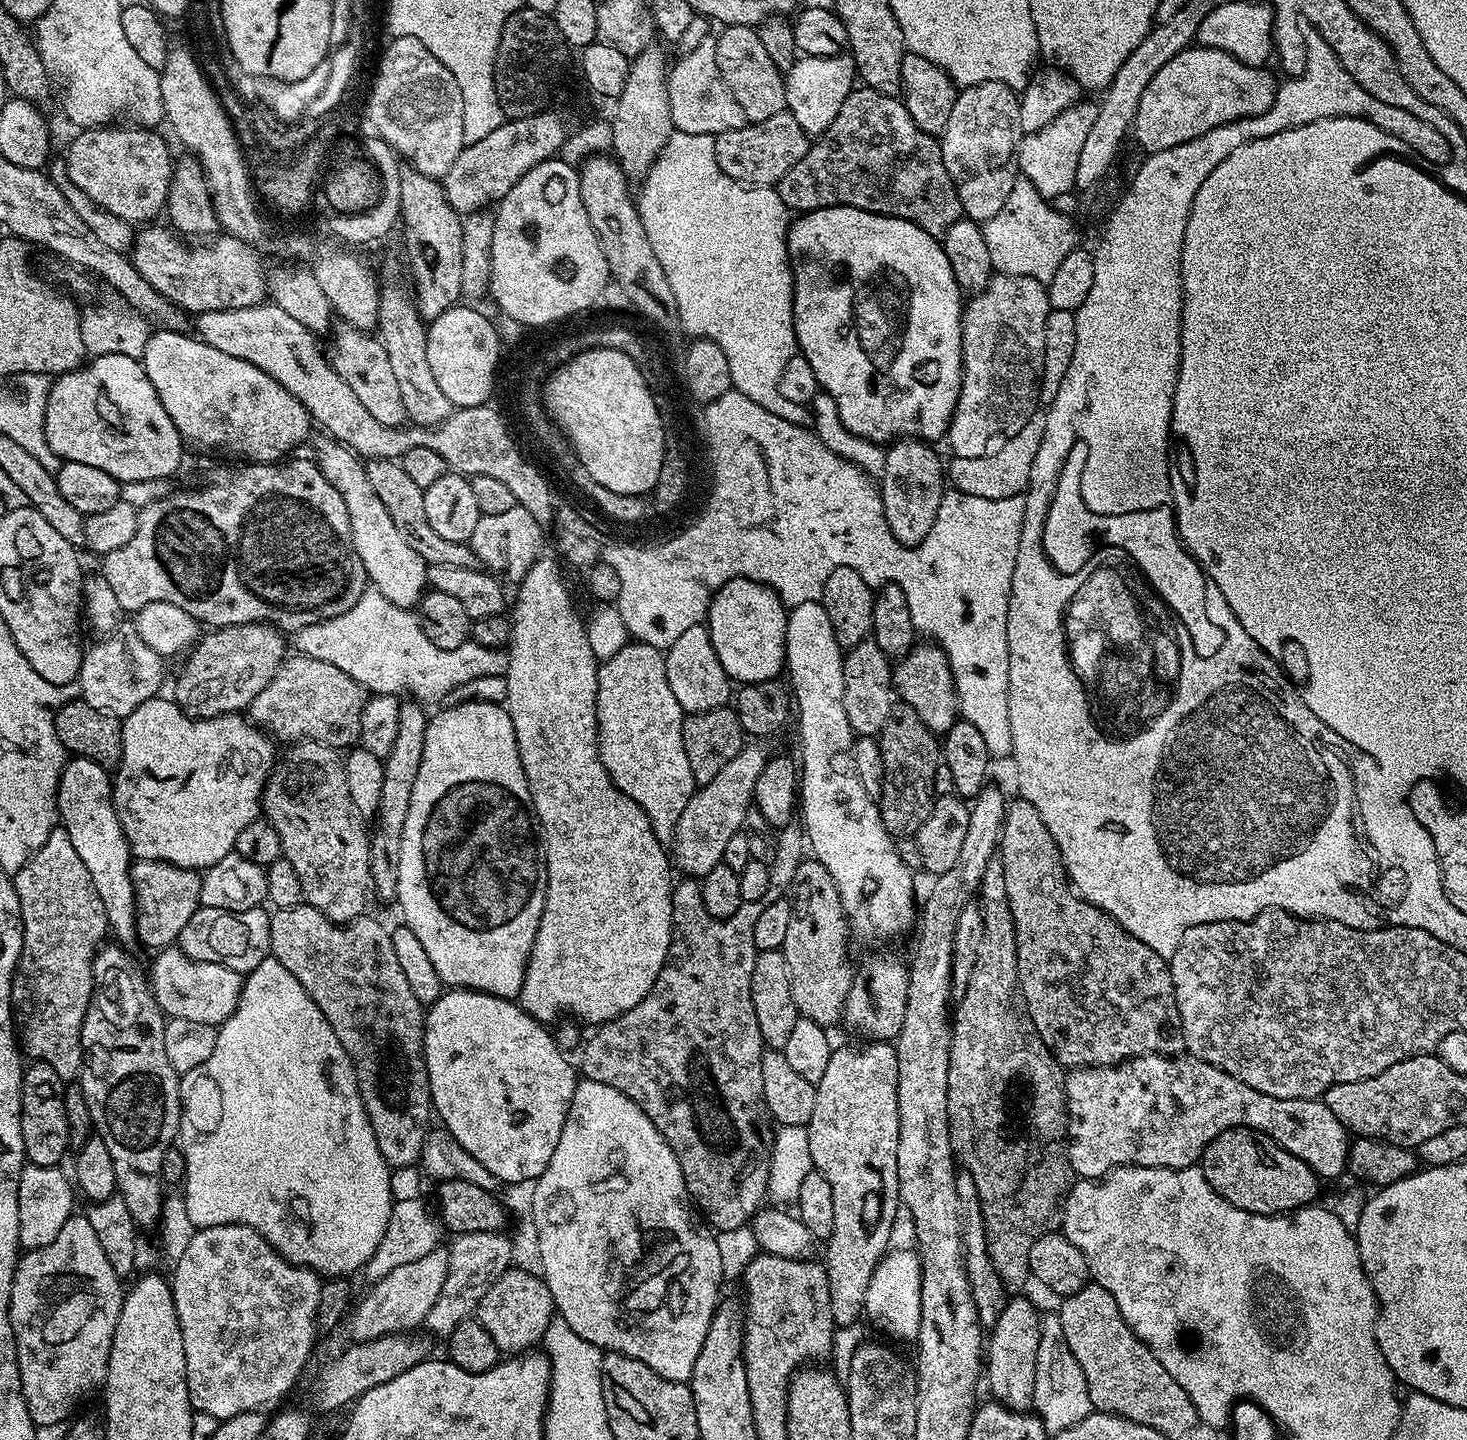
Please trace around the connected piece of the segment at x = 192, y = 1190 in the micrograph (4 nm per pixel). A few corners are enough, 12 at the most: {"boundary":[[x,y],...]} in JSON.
{"boundary":[[274,958],[180,1076],[193,1229],[324,1278],[394,1203],[350,1054]]}

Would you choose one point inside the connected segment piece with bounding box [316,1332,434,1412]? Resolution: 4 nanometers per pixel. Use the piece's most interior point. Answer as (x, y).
(367, 1364)

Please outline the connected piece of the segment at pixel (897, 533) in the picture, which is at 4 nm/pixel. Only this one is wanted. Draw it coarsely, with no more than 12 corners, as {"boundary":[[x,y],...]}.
{"boundary":[[901,438],[878,487],[894,538],[915,548],[946,491],[931,443]]}

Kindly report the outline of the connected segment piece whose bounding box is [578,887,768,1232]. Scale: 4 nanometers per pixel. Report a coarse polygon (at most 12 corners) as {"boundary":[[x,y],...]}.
{"boundary":[[672,894],[650,994],[578,1072],[666,1138],[722,1232],[768,1196],[760,904]]}

